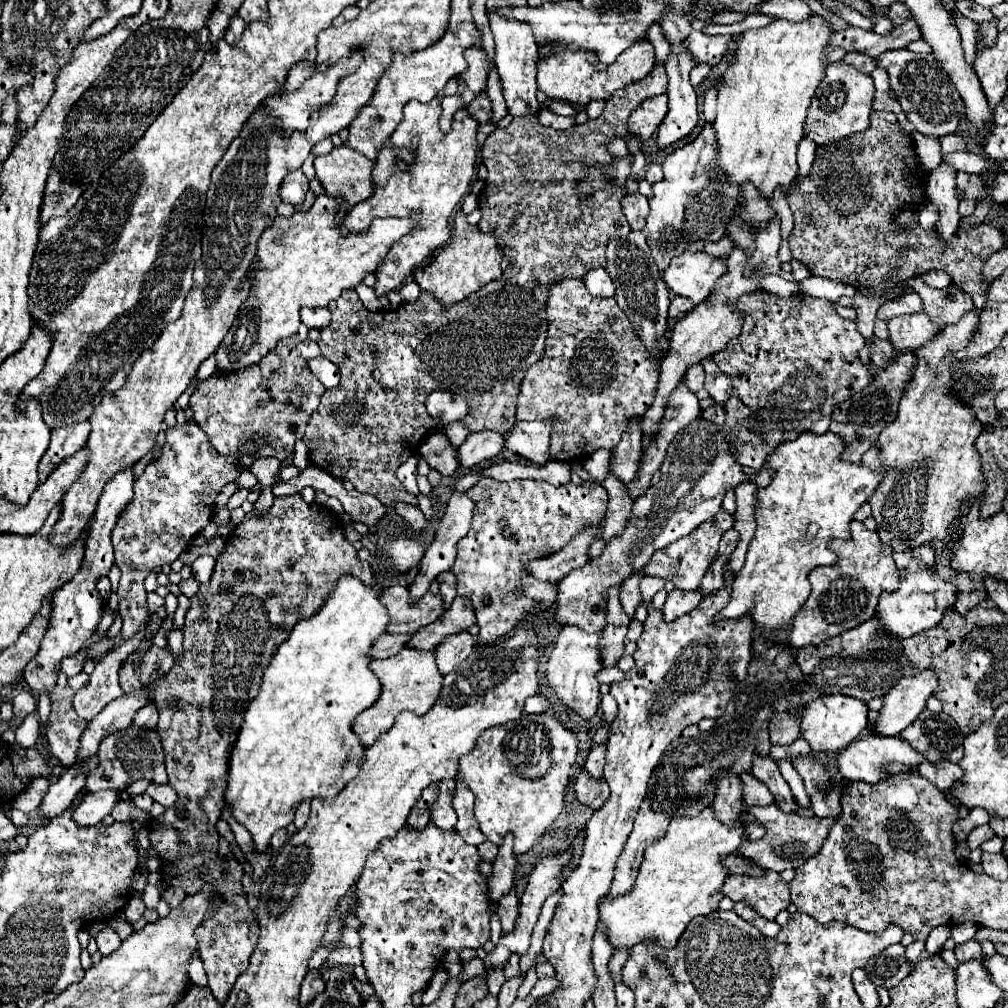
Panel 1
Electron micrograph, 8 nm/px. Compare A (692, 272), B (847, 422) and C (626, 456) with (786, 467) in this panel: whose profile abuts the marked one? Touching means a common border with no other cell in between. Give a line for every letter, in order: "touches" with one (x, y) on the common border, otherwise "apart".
A: apart
B: touches (843, 448)
C: apart

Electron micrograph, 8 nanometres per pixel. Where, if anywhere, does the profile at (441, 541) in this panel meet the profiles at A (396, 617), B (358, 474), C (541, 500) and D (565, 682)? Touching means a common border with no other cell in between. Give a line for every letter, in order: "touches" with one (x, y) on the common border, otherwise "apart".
A: touches (410, 597)
B: apart
C: touches (467, 532)
D: apart

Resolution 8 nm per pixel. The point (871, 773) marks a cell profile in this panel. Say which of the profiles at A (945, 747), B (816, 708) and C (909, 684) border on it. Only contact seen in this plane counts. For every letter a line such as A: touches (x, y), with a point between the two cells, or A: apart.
A: touches (912, 747)
B: touches (847, 746)
C: touches (884, 735)

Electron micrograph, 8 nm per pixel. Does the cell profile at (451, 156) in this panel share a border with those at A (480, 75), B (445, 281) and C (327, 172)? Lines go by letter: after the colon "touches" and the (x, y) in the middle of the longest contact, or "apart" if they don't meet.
A: touches (455, 112)
B: touches (442, 245)
C: touches (372, 189)

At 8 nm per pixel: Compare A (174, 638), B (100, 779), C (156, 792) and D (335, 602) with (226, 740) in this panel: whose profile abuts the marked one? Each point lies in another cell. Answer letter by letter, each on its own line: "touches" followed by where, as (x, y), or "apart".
A: touches (181, 643)
B: touches (164, 754)
C: touches (175, 793)
D: touches (271, 660)

